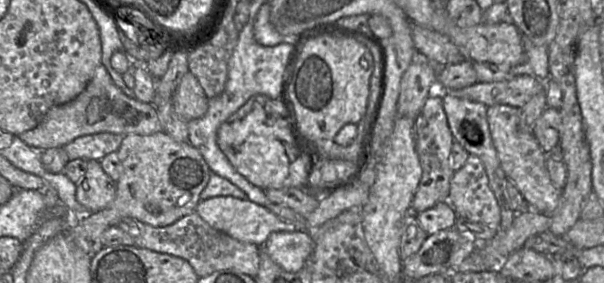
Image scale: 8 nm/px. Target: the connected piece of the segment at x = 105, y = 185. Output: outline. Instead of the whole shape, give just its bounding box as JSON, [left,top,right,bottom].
[76,160,116,213]

